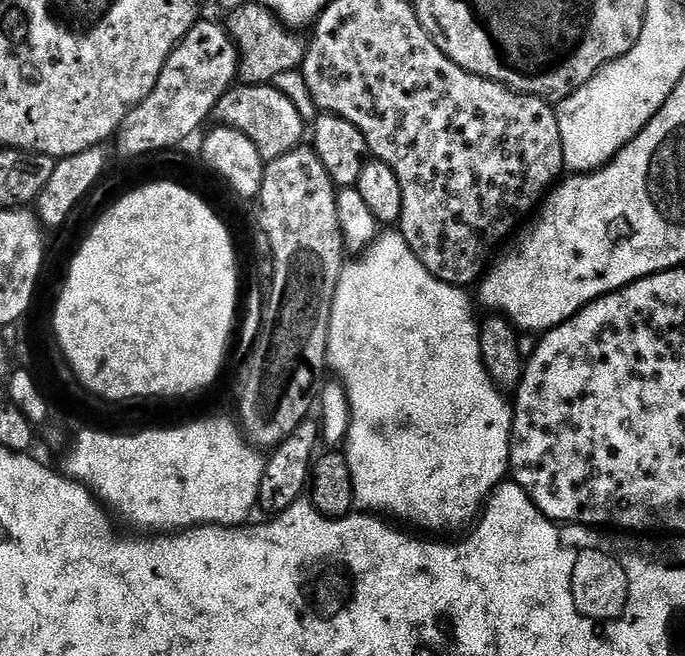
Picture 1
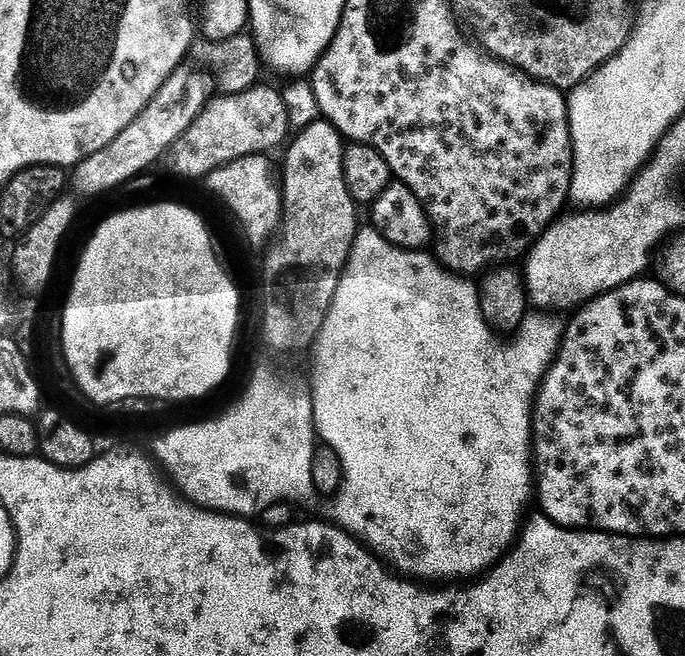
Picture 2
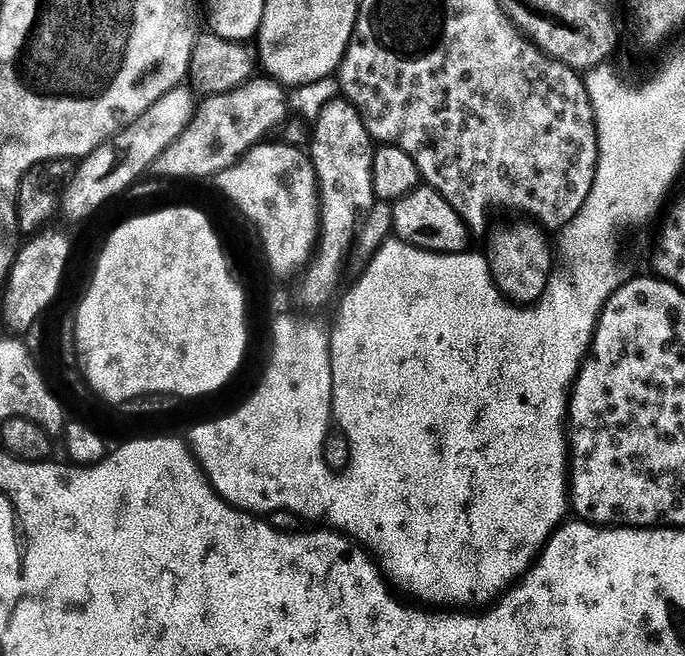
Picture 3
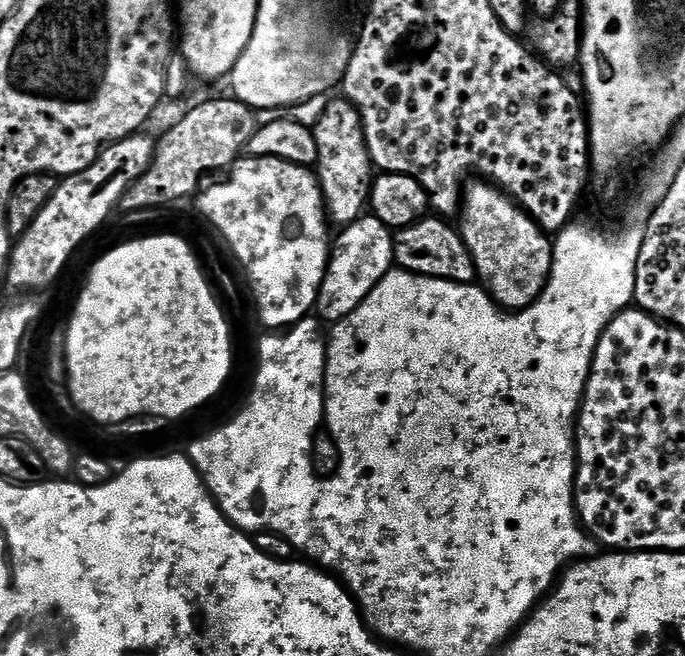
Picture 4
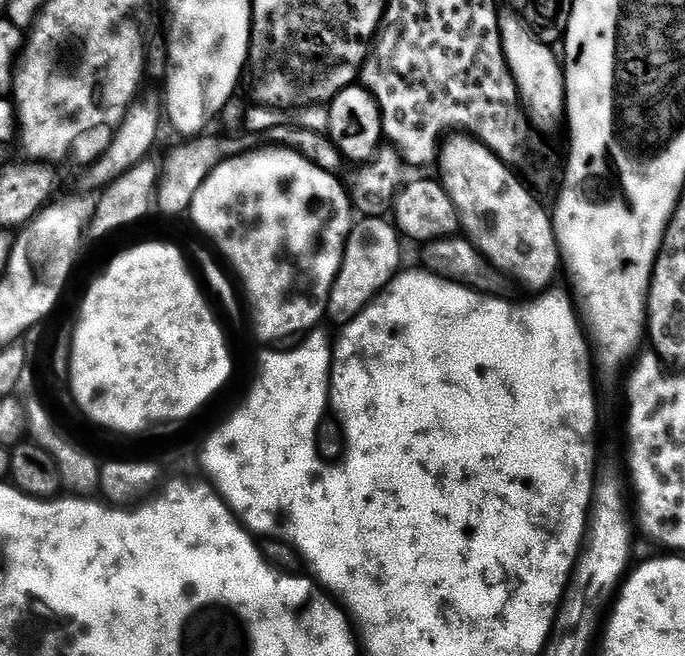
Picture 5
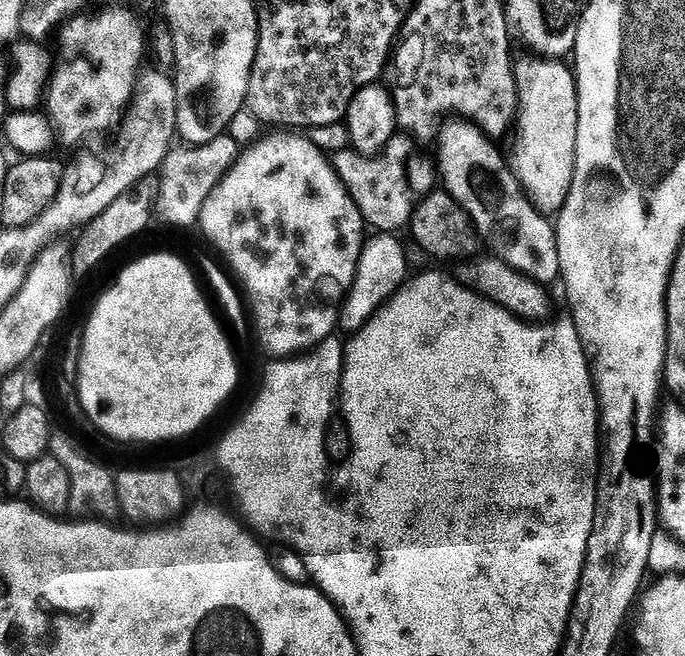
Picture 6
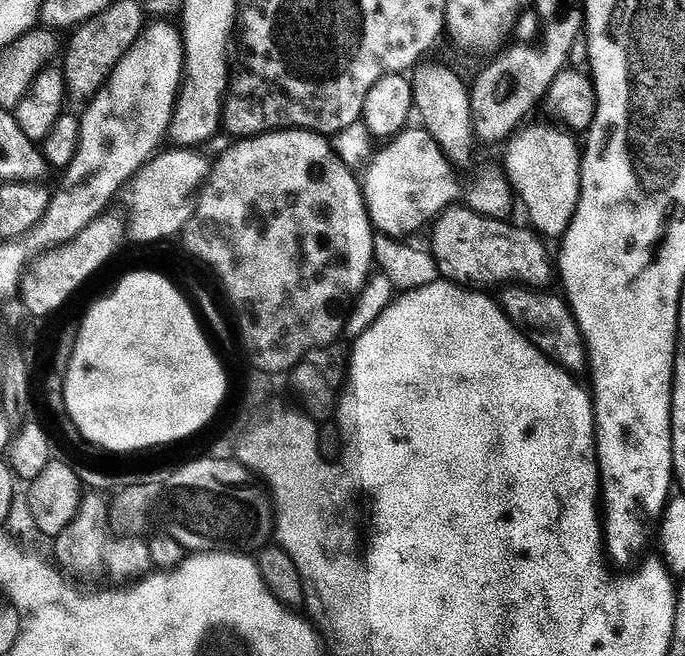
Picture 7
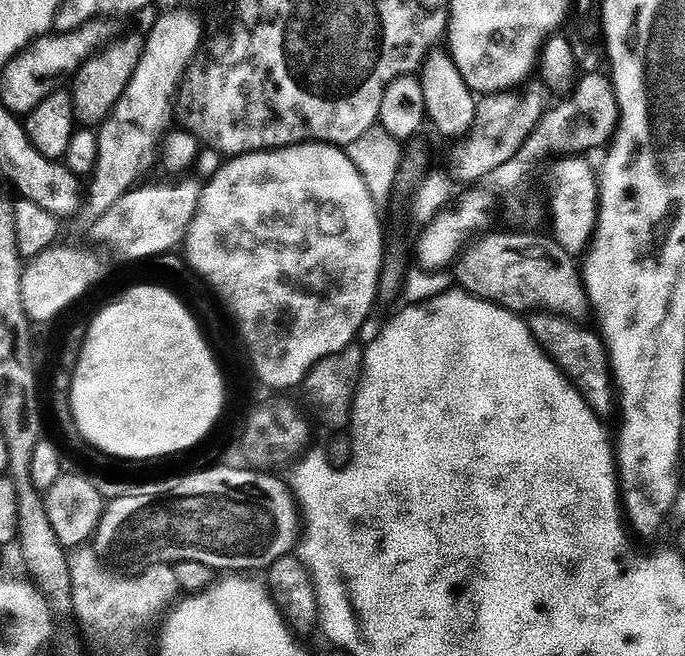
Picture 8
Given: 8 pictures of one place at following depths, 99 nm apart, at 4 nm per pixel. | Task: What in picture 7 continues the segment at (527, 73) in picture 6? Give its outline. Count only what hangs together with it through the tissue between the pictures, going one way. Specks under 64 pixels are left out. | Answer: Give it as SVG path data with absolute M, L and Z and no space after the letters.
M531 124L505 143L504 171L514 194L526 208L531 227L547 239L558 240L568 232L580 201L582 150L573 133L550 124Z

